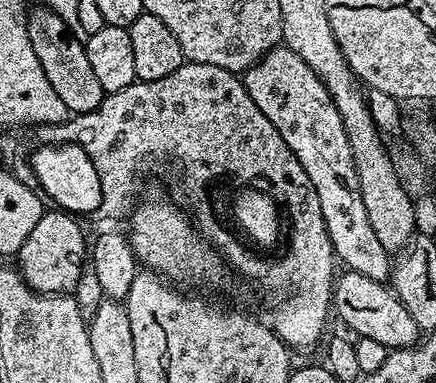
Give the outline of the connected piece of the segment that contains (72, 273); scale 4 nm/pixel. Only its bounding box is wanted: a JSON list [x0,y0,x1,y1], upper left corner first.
[17,208,89,295]

